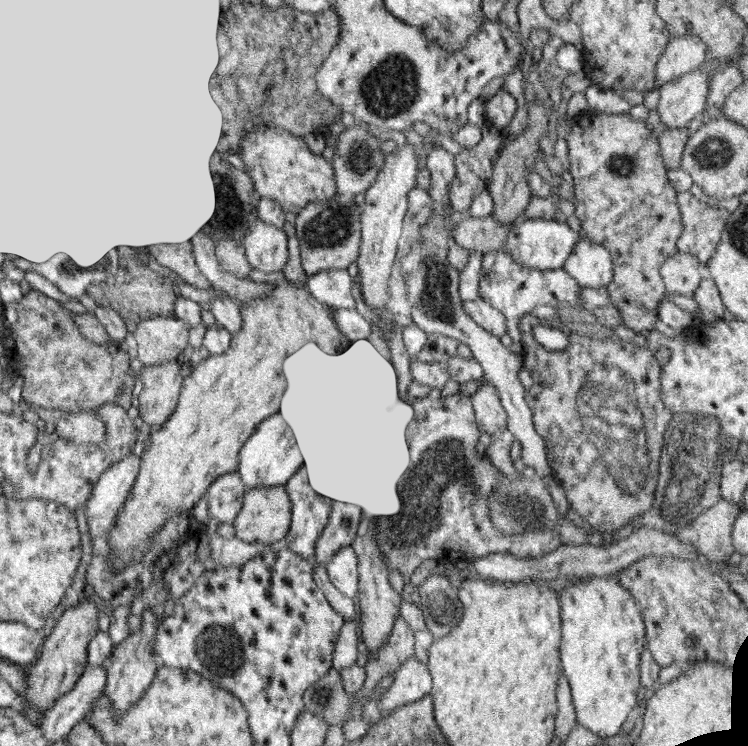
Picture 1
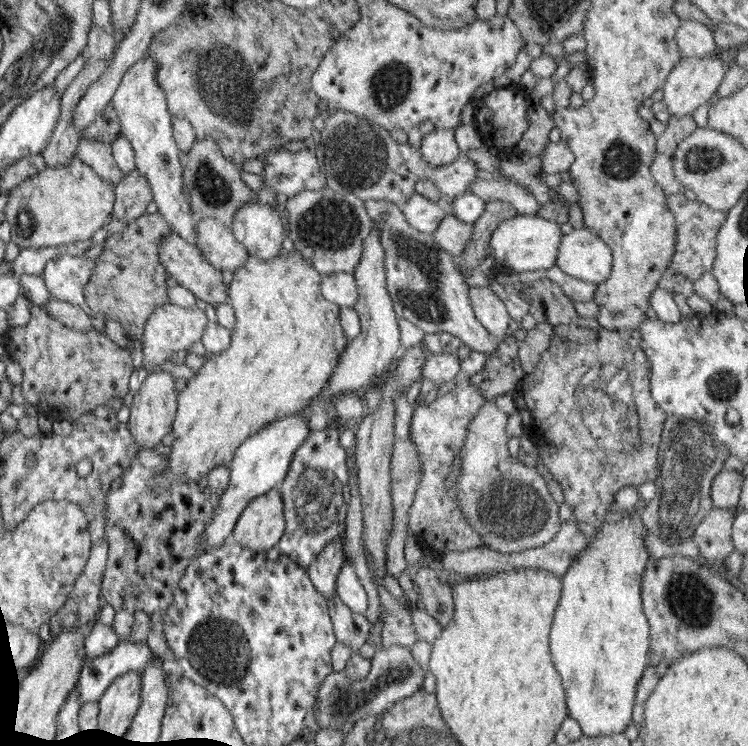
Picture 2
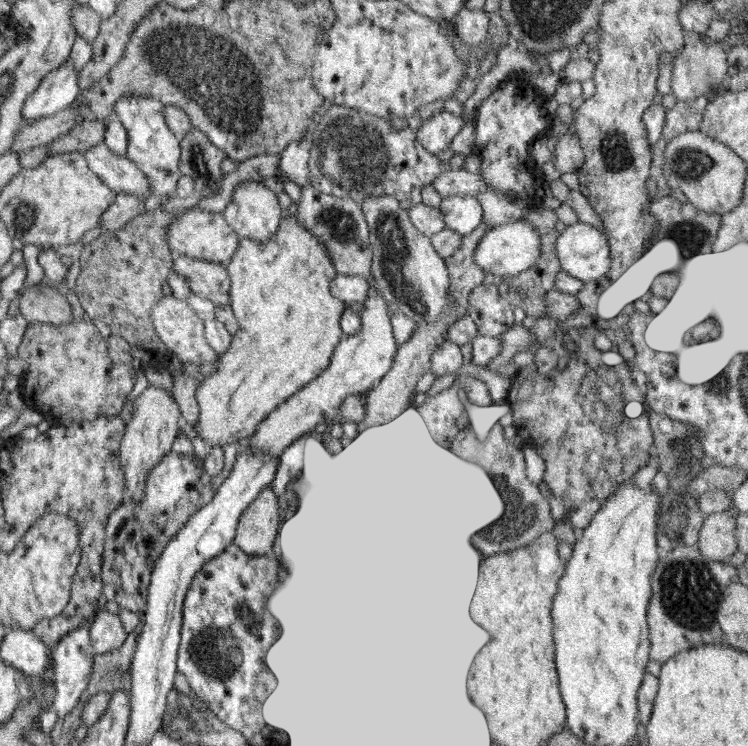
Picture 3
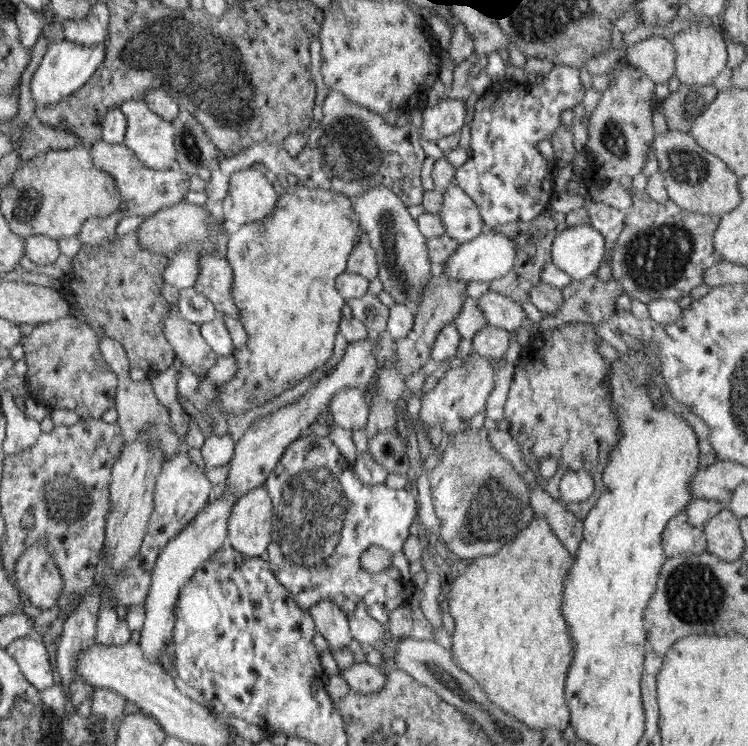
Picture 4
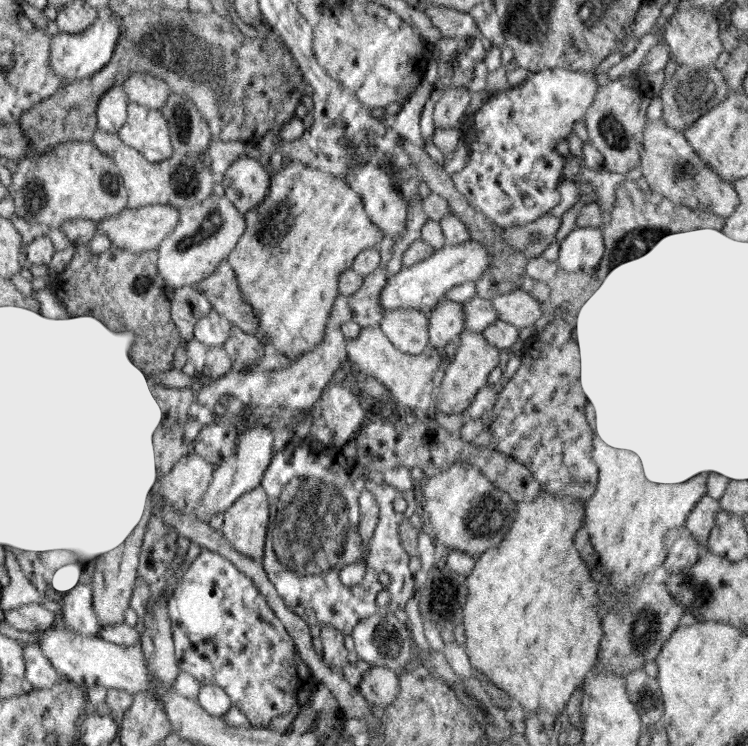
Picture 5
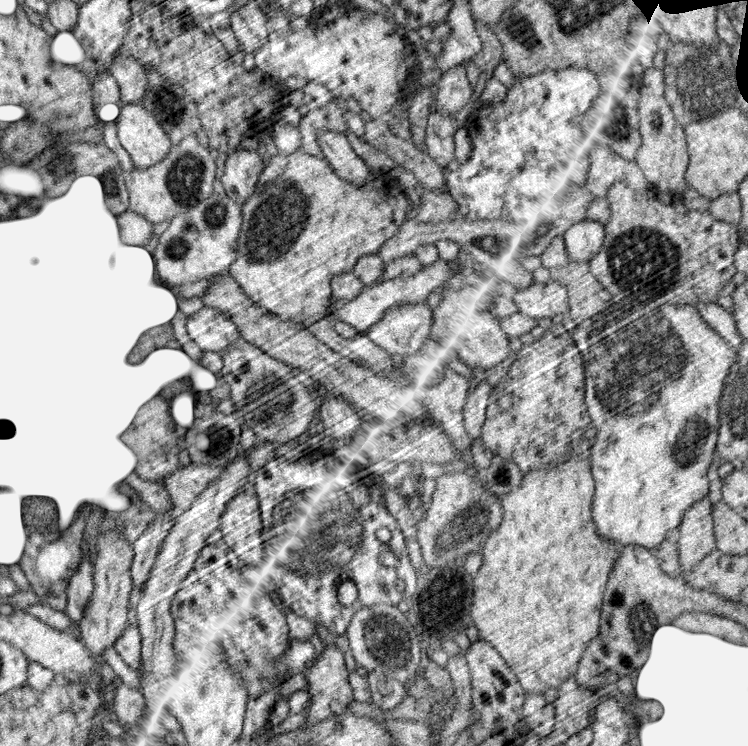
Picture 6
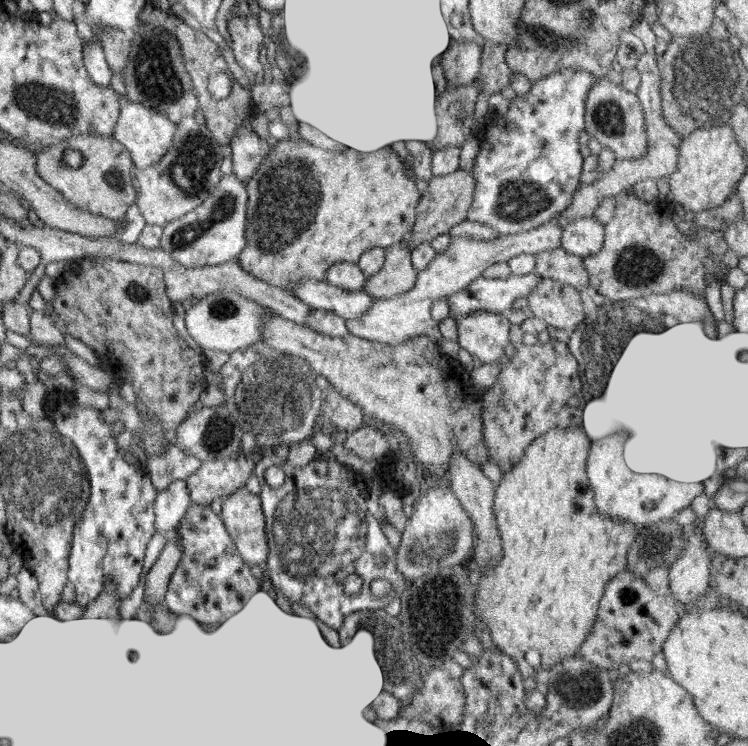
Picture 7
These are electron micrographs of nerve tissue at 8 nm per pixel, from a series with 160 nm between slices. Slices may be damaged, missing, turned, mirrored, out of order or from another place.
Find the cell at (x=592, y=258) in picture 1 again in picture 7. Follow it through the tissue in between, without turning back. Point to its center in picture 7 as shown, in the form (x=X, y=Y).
(x=583, y=237)

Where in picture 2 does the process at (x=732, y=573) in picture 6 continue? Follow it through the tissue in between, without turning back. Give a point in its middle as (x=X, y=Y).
(x=688, y=607)

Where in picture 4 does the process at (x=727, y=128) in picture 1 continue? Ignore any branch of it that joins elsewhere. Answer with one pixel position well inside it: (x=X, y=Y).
(x=696, y=180)

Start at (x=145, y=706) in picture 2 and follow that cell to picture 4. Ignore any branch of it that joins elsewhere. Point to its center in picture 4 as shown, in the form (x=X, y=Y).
(x=177, y=562)

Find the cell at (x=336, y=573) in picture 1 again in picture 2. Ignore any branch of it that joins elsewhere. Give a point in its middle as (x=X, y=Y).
(x=349, y=590)

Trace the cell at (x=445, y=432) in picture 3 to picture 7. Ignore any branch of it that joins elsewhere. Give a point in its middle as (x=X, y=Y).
(x=484, y=335)

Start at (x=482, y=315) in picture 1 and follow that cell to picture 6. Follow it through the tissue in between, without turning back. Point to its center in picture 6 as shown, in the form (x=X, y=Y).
(x=539, y=301)

